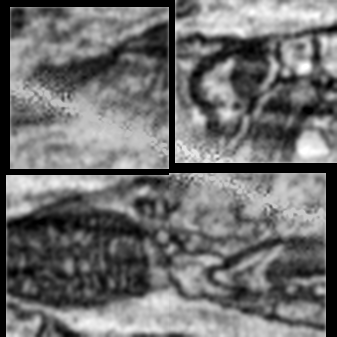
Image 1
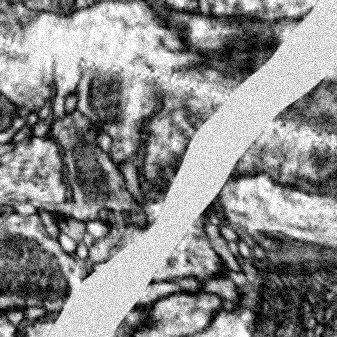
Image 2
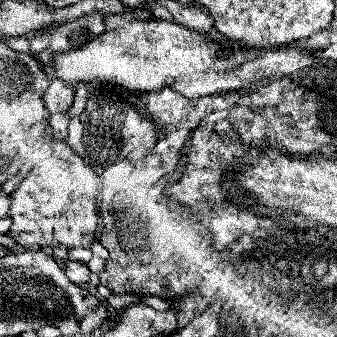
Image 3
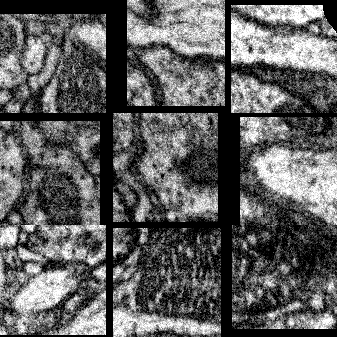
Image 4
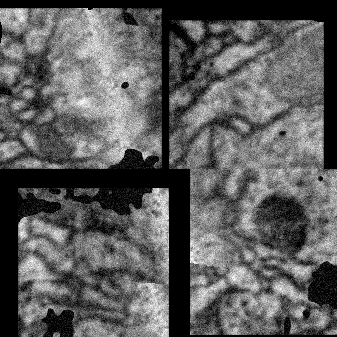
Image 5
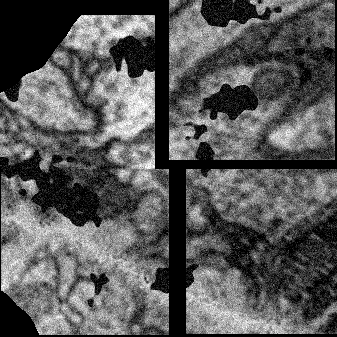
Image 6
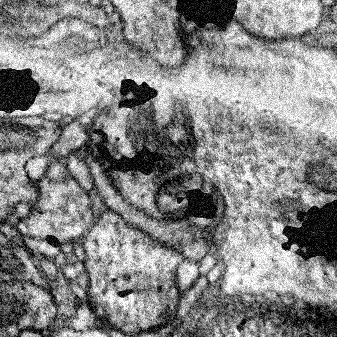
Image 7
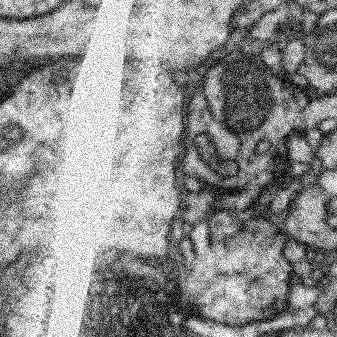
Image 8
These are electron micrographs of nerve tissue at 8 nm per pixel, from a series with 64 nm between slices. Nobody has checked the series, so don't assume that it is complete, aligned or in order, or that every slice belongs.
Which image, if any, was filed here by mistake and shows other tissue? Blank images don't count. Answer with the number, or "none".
5

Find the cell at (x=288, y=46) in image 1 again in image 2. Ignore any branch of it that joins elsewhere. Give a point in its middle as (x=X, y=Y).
(x=68, y=72)

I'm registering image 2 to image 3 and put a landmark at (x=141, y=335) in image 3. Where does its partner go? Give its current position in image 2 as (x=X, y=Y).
(x=161, y=329)

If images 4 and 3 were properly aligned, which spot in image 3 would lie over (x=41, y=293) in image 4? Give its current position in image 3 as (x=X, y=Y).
(x=119, y=328)

